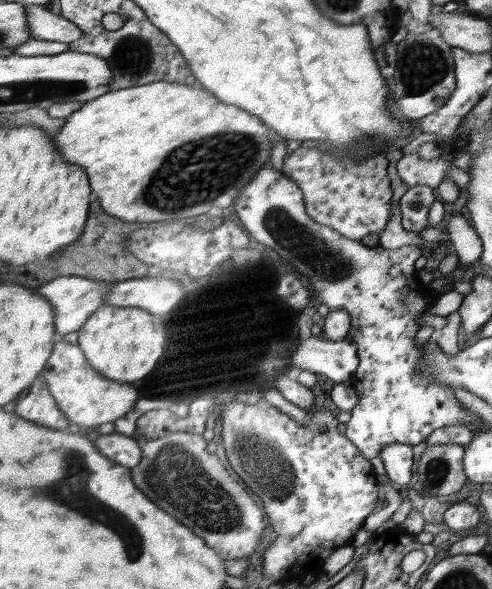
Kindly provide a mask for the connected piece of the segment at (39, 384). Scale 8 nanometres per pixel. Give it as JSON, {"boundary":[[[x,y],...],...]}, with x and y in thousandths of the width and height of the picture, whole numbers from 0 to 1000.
{"boundary":[[[77,638],[55,671],[37,679],[33,703],[61,716],[89,723],[114,723],[114,730],[134,730],[142,711],[114,688],[112,676],[106,672],[85,638]]]}

